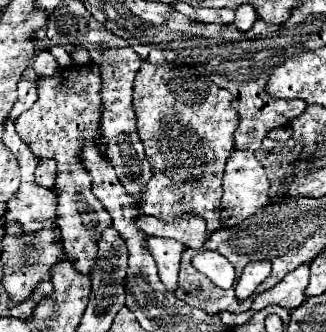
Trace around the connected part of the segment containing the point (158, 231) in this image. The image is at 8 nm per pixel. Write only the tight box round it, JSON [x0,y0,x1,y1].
[136,216,208,250]

